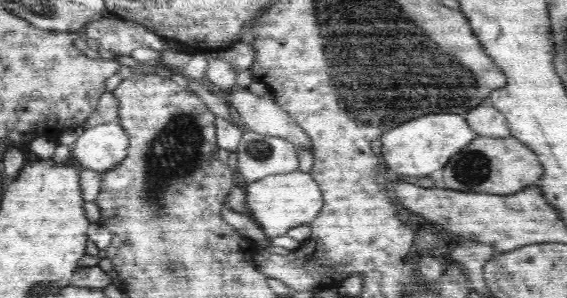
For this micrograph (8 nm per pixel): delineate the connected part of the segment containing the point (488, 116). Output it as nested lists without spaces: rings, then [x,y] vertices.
[[[488,102],[479,105],[466,114],[466,122],[480,137],[511,137],[510,127],[504,117]]]

